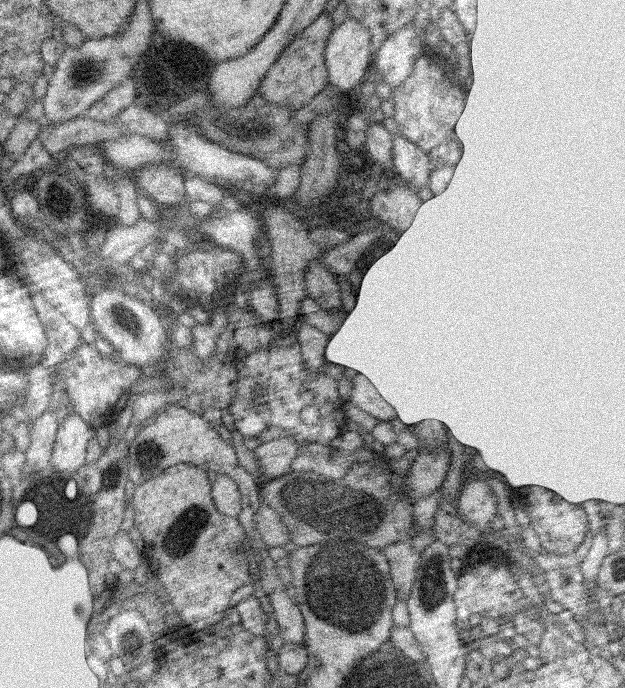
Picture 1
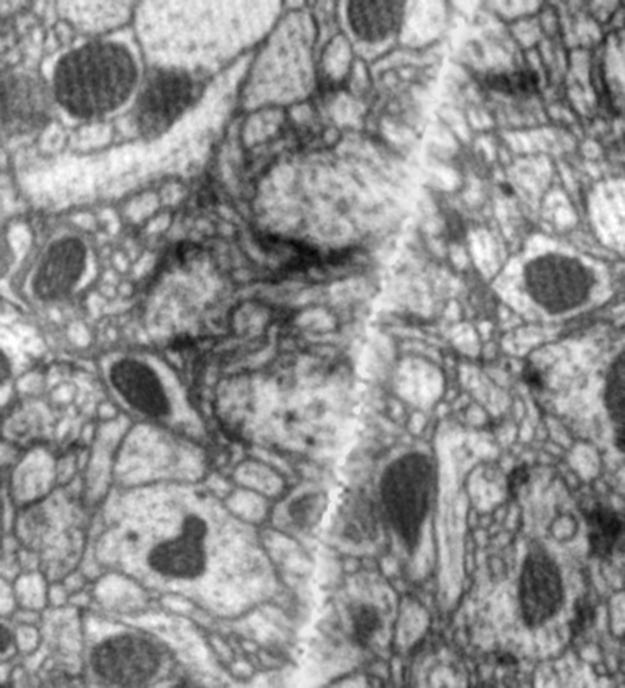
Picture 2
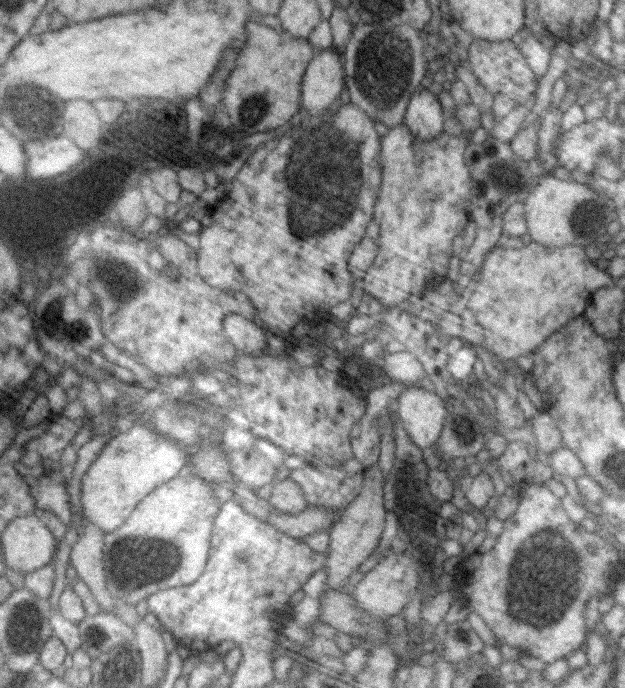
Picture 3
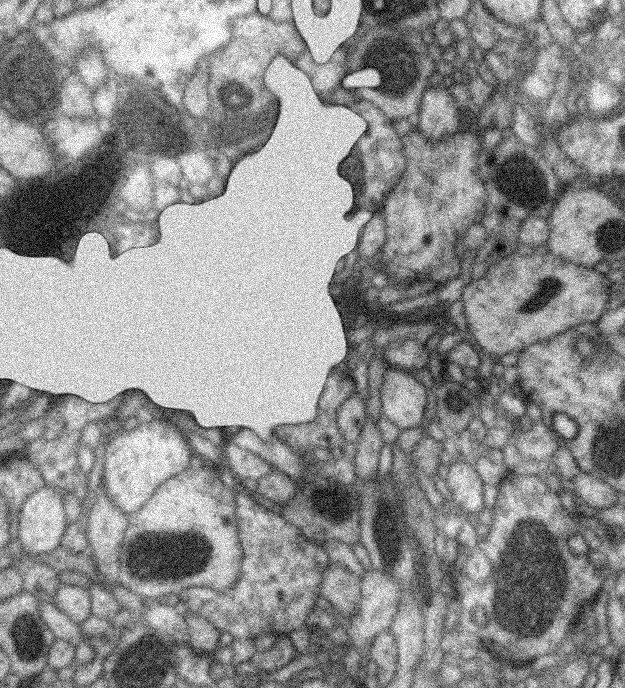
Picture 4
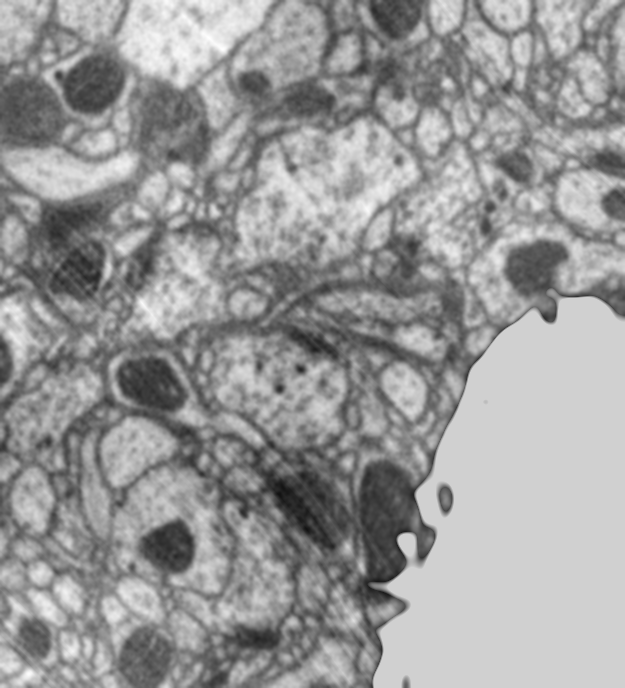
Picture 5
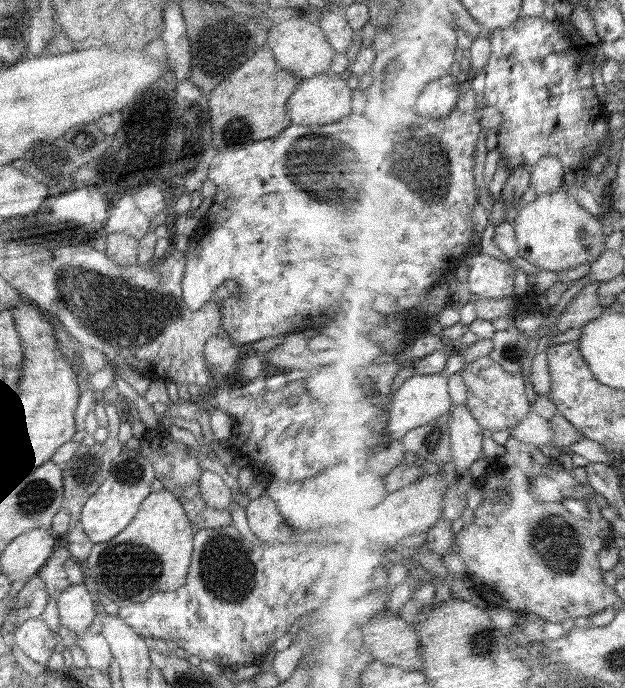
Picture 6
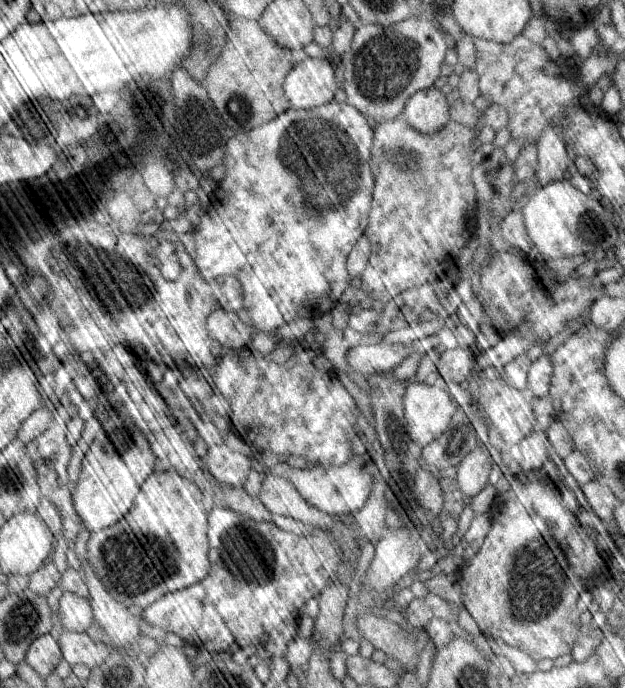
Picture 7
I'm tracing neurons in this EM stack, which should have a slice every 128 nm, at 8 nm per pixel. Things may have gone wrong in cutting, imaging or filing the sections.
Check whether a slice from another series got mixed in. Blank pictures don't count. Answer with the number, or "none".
none

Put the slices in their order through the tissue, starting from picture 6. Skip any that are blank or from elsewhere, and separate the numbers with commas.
6, 7, 3, 4, 5, 2, 1

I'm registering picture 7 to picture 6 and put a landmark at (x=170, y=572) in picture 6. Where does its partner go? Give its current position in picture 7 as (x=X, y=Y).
(x=180, y=561)

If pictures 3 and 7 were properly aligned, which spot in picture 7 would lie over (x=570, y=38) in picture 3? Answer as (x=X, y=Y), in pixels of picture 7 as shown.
(x=580, y=29)

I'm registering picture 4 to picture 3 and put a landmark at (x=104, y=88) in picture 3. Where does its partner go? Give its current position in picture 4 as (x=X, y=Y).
(x=99, y=67)

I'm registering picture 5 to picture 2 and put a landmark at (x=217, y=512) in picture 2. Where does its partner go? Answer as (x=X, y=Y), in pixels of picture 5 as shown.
(x=204, y=492)

